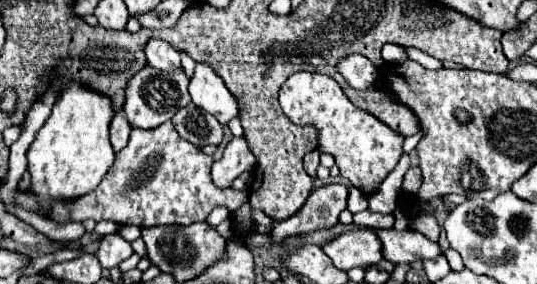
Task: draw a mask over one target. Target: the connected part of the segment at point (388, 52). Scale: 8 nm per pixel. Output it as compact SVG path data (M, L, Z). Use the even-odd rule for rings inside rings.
M386 44L382 48L382 58L388 62L388 64L402 64L408 60L408 54L406 50L402 50L402 46L394 46L394 44Z

